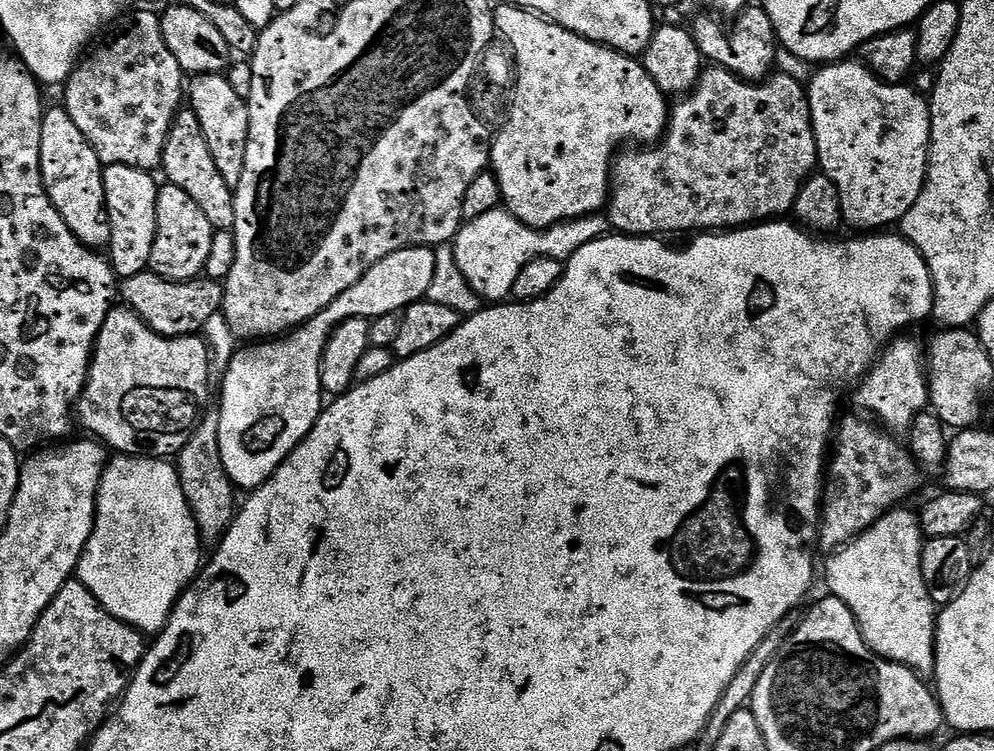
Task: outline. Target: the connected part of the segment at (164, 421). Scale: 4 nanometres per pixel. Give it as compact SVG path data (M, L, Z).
M113 307L102 330L96 335L92 363L88 366L88 380L78 401L79 423L81 420L88 431L85 433L91 434L113 453L145 458L175 457L188 445L188 437L201 419L200 403L208 396L208 376L208 345L199 335L160 336L127 308Z

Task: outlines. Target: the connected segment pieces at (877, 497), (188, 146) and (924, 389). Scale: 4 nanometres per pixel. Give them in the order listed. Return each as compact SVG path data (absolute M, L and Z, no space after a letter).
M848 416L845 420L843 417L839 421L834 432L834 451L826 464L818 544L827 550L839 549L855 540L920 484L921 469L907 447L871 419L860 416Z
M181 110L176 114L176 122L164 143L163 172L163 179L167 183L186 190L186 194L198 202L202 214L206 214L213 229L231 229L234 222L233 189L228 188L222 174L218 174L218 166L214 166L214 158L210 154L210 146L206 146L198 118L190 110Z
M896 340L888 349L881 351L875 357L872 369L863 373L862 379L859 381L860 389L856 392L856 404L865 413L871 414L889 433L904 434L911 428L914 418L920 415L929 407L928 402L928 377L926 375L926 360L922 355L922 348L915 344L912 340Z

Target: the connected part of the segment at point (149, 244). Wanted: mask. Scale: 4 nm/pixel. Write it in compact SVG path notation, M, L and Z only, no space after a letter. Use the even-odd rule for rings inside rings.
M110 164L104 169L104 189L108 221L112 231L110 263L117 277L133 276L145 271L150 265L150 254L154 250L156 237L157 177L130 166Z

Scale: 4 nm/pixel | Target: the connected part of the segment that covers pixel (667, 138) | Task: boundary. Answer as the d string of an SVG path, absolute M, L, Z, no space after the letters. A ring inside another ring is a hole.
M723 66L705 67L701 71L700 80L696 83L695 88L671 105L668 127L662 137L662 142L641 148L632 146L624 150L629 150L629 152L621 151L615 157L614 167L610 177L610 195L606 205L606 215L609 225L617 233L626 236L654 236L660 238L665 235L663 232L703 234L717 230L747 228L749 224L758 224L787 217L796 207L798 190L804 184L804 181L817 171L818 161L816 159L816 139L814 138L814 130L812 129L808 93L805 85L803 83L799 84L792 76L776 75L769 75L759 82L749 82L747 80L741 80L740 77L735 76L733 72L729 72Z

